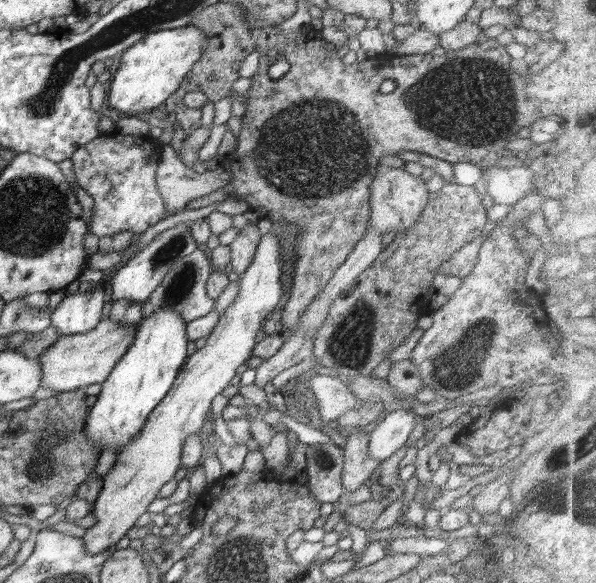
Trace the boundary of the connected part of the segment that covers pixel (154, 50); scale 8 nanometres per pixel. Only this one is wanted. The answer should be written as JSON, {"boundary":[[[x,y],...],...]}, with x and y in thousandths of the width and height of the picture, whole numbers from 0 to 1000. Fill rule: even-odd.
{"boundary":[[[326,43],[295,46],[292,50],[272,50],[245,58],[235,70],[225,74],[205,91],[201,111],[186,130],[181,144],[181,182],[208,194],[211,201],[235,196],[262,196],[263,185],[279,175],[309,141],[309,130],[322,118],[322,113],[336,103],[336,96],[346,91],[349,63],[342,53],[336,53]]]}

